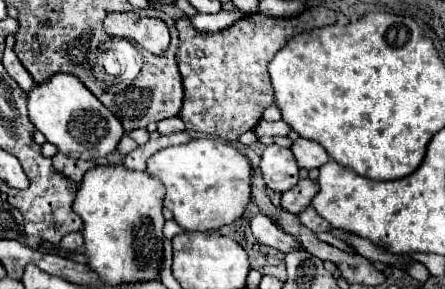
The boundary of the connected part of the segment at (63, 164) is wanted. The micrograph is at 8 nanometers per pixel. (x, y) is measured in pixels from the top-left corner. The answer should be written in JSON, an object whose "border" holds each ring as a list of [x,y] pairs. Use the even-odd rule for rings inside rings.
{"border":[[[56,154],[56,156],[52,158],[52,164],[54,164],[54,168],[56,168],[58,172],[62,172],[62,174],[64,174],[68,180],[72,180],[76,186],[80,186],[82,176],[84,176],[90,168],[98,166],[96,162],[74,160],[74,158],[68,158],[68,156],[64,156],[64,154]]]}

